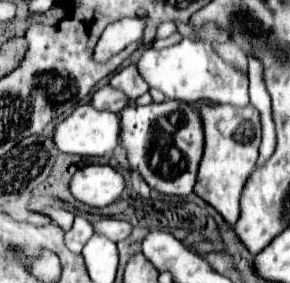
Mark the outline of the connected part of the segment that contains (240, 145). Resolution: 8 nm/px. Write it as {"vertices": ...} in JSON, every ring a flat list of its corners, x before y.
{"vertices":[[204,105,200,109,204,121,204,157,198,169,198,181,194,191,206,199,228,223,236,223,240,217,240,195,248,175,254,171,260,147,260,113,248,107,232,105]]}

